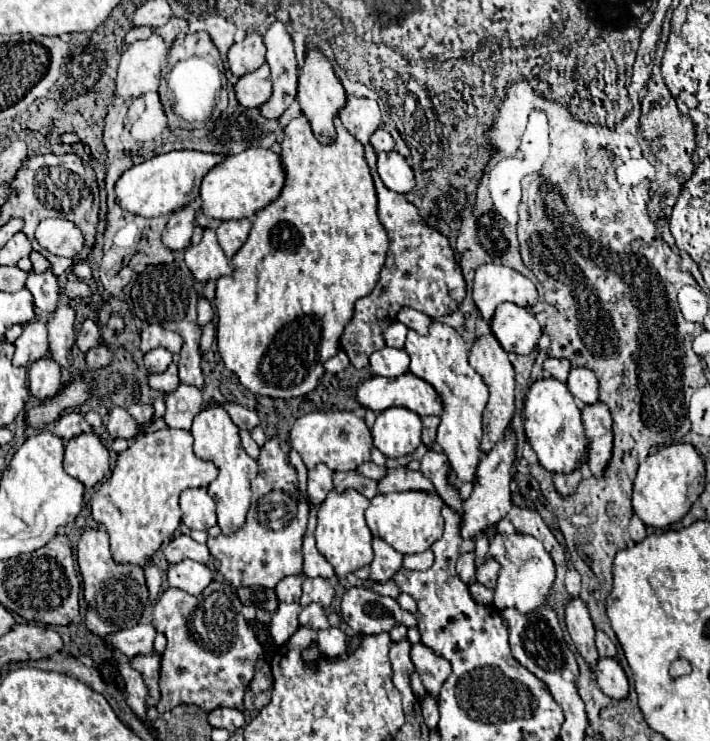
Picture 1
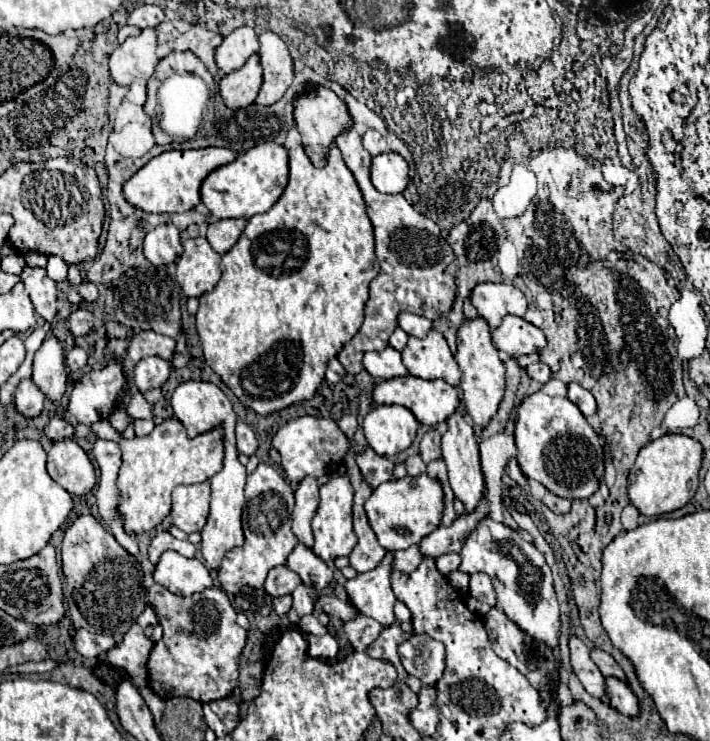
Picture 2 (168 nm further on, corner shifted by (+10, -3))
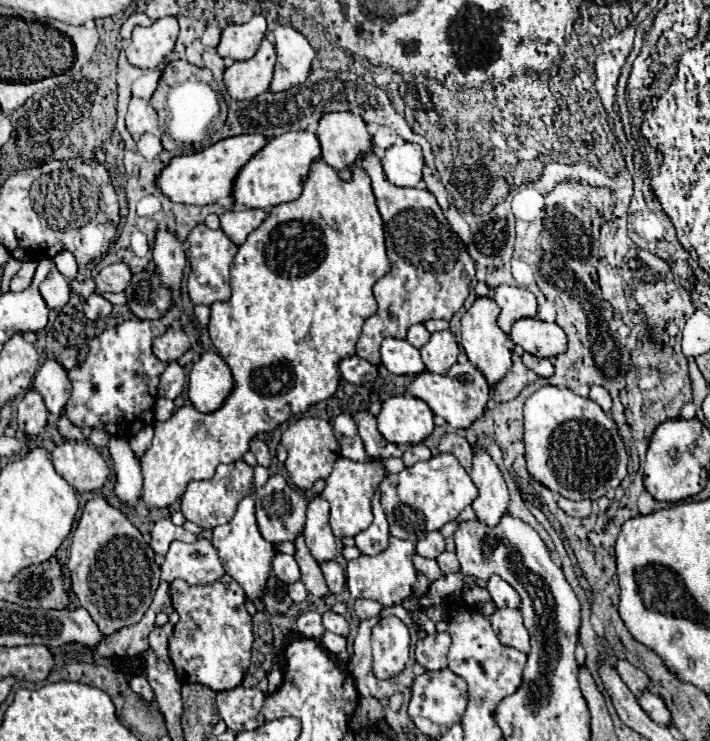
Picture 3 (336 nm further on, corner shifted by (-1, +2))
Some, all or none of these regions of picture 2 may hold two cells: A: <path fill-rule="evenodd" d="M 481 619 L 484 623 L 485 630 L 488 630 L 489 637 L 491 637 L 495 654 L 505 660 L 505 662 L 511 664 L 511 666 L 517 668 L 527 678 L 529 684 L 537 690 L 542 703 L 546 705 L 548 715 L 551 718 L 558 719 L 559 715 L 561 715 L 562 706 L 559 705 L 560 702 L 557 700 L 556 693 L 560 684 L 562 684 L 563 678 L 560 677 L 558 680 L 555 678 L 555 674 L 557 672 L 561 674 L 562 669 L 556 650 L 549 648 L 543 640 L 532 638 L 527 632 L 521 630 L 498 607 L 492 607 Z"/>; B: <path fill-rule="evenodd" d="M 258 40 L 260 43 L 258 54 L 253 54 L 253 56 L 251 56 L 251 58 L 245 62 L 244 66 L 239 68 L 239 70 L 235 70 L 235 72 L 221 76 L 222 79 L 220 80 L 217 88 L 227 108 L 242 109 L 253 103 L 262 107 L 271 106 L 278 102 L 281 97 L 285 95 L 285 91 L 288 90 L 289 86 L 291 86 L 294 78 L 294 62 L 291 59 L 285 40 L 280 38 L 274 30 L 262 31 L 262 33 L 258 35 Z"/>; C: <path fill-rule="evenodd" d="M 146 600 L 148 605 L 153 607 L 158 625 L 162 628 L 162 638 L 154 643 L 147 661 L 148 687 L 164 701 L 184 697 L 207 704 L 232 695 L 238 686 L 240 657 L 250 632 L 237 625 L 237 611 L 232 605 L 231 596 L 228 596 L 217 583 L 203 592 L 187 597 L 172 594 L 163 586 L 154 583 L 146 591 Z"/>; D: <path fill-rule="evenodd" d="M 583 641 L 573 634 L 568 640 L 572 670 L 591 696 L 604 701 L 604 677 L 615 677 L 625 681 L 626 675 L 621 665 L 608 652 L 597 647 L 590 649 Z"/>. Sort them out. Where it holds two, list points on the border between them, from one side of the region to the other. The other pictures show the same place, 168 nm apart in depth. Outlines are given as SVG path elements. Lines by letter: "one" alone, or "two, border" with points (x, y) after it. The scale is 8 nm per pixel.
A: one
B: two, border (258, 54), (262, 71), (262, 82), (254, 102)
C: one
D: two, border (590, 649), (589, 657), (603, 677)

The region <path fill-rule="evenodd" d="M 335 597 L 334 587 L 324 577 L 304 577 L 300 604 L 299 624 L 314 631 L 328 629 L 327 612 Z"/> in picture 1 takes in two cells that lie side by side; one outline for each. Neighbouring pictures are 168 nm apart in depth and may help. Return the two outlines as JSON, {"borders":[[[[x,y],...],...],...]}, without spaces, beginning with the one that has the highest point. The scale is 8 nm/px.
{"borders":[[[[304,577],[300,598],[302,608],[309,606],[311,603],[318,603],[321,607],[329,610],[334,597],[334,587],[331,586],[328,579],[324,579],[324,577]]],[[[311,603],[309,606],[302,608],[299,615],[299,624],[302,627],[309,627],[314,631],[328,629],[329,621],[327,621],[328,610],[321,607],[318,603]]]]}

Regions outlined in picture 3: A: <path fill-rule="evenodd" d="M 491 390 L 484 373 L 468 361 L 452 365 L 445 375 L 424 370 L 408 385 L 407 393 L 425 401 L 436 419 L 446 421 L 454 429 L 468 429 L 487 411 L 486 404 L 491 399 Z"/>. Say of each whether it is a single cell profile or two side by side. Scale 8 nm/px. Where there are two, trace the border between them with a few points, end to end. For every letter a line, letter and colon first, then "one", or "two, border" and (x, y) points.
A: one

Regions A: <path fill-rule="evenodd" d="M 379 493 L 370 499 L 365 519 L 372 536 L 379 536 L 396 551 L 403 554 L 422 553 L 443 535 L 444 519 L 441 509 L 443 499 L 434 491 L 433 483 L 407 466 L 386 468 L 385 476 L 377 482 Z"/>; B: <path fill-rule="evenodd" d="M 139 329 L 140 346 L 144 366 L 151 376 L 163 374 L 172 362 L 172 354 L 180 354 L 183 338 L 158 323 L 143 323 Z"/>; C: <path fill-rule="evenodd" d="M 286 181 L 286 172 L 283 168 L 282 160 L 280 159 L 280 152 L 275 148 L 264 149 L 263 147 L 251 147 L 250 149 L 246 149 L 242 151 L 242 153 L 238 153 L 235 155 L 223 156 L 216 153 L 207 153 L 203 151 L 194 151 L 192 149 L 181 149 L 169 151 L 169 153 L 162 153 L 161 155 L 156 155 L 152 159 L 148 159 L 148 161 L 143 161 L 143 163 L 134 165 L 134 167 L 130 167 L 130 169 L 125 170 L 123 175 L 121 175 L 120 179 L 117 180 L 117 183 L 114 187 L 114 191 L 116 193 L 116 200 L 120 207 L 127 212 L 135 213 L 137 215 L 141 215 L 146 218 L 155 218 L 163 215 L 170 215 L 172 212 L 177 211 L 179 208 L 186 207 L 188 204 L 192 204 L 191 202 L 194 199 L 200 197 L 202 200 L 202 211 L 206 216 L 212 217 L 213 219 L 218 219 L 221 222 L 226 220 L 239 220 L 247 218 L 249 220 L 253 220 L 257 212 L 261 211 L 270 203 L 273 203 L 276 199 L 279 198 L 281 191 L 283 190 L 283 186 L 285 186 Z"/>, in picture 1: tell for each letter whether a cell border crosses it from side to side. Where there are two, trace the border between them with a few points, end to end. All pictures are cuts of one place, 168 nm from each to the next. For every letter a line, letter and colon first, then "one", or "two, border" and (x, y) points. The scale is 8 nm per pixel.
A: two, border (433, 490), (396, 490), (379, 493)
B: two, border (172, 353), (167, 348), (156, 346), (142, 355)
C: two, border (225, 156), (202, 179), (199, 185), (200, 196)

